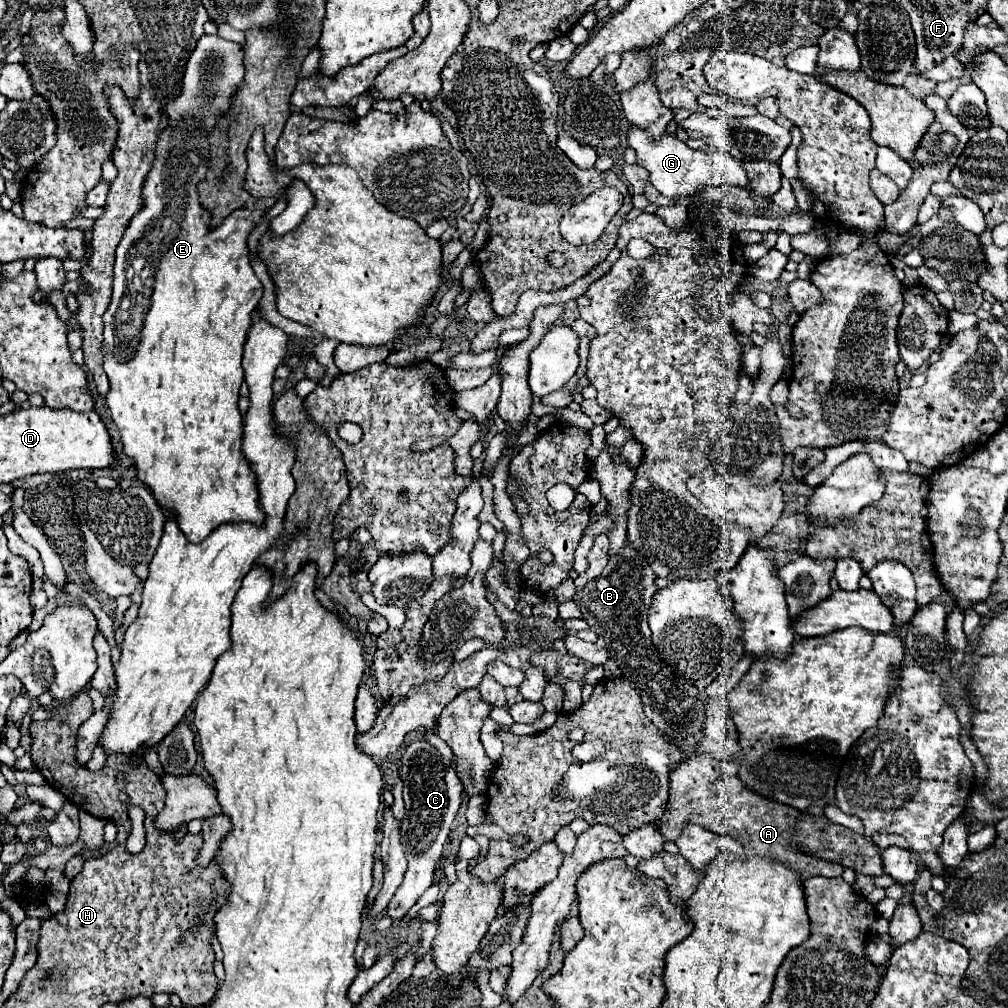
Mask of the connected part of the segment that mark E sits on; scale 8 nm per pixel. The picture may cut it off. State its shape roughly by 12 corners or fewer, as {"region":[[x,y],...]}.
{"region":[[202,36],[116,250],[106,404],[188,542],[260,526],[246,238],[198,202],[242,46]]}

